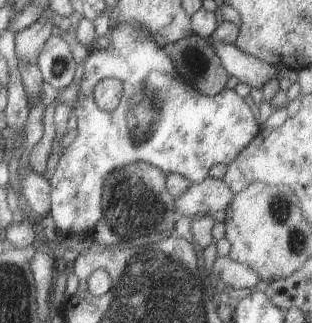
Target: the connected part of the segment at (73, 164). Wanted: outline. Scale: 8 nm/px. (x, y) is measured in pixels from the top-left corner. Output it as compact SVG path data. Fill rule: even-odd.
M117 23L106 32L109 35L108 47L89 52L83 61L83 74L72 109L72 114L77 117L77 134L63 149L55 172L48 180L51 187L49 214L62 236L91 233L94 224L102 217L103 179L113 169L141 161L158 167L165 175L177 173L195 184L208 177L213 165L230 163L259 131L260 123L241 95L224 87L216 95L209 96L192 87L177 72L167 48L160 47L141 23ZM104 77L114 77L122 84L120 103L114 111L102 111L92 99L94 83Z

